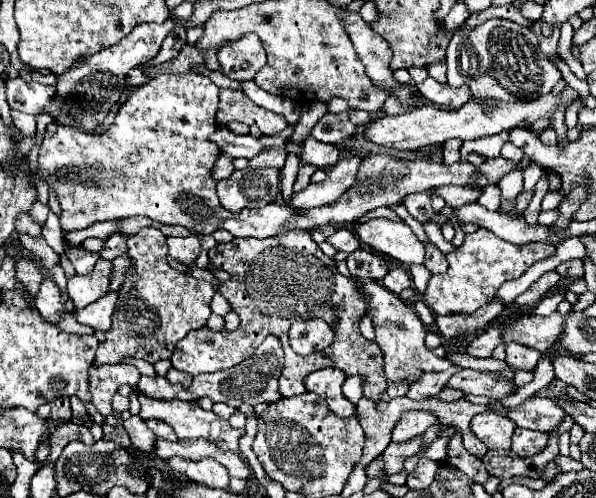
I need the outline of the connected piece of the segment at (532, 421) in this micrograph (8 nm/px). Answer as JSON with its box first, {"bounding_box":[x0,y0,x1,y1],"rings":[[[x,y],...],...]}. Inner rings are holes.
{"bounding_box":[488,397,566,433],"rings":[[[532,397],[514,409],[504,407],[502,403],[488,403],[488,407],[492,411],[504,409],[506,417],[512,419],[518,427],[538,429],[538,431],[548,431],[548,433],[554,431],[566,417],[560,405],[556,405],[550,399],[542,399],[542,397]]]}

